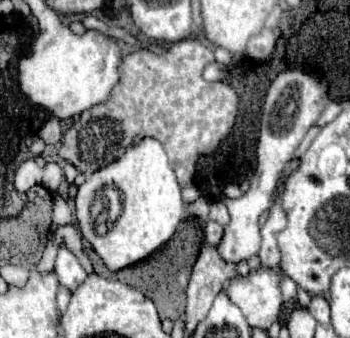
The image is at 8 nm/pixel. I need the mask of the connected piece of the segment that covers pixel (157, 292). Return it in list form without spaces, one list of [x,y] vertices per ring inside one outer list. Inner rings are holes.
[[[185,221],[179,229],[179,233],[165,245],[161,247],[155,255],[151,255],[149,259],[145,259],[143,263],[137,263],[133,267],[127,267],[127,269],[121,269],[117,273],[111,273],[103,263],[101,259],[97,257],[97,253],[87,247],[85,253],[89,255],[91,263],[93,263],[93,269],[97,275],[101,277],[115,277],[119,279],[121,283],[141,291],[145,297],[149,297],[157,311],[159,311],[159,319],[171,319],[171,321],[177,321],[185,315],[185,287],[187,287],[187,281],[189,281],[189,275],[191,275],[191,267],[197,259],[197,251],[201,247],[201,241],[203,241],[203,233],[201,229],[197,229],[197,223],[195,221]],[[173,253],[175,253],[175,259],[173,259]]]

